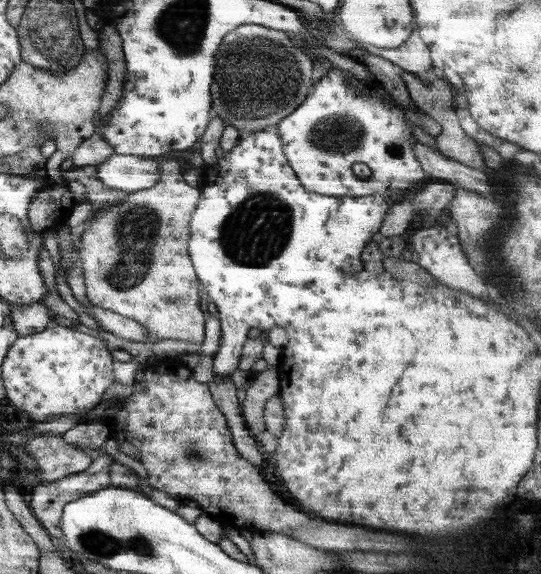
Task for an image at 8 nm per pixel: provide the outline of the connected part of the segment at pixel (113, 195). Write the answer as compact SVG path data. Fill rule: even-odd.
M72 167L70 171L62 171L62 179L64 183L72 183L72 181L78 181L86 187L86 193L90 197L90 203L92 203L92 215L94 211L100 211L116 201L122 201L124 197L132 195L128 191L120 191L120 189L112 189L108 187L100 177L98 177L98 167L82 167L82 169L76 169Z

